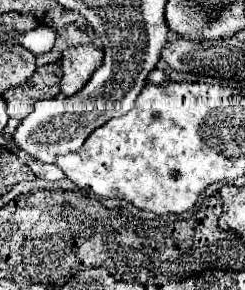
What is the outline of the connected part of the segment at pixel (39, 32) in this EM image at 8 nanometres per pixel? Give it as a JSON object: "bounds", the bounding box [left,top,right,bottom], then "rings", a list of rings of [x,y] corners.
{"bounds":[16,24,56,56],"rings":[[[43,24],[27,32],[26,36],[22,36],[22,40],[16,38],[16,42],[20,42],[24,48],[34,52],[36,56],[44,54],[44,52],[50,52],[55,44],[55,40],[56,31]]]}

